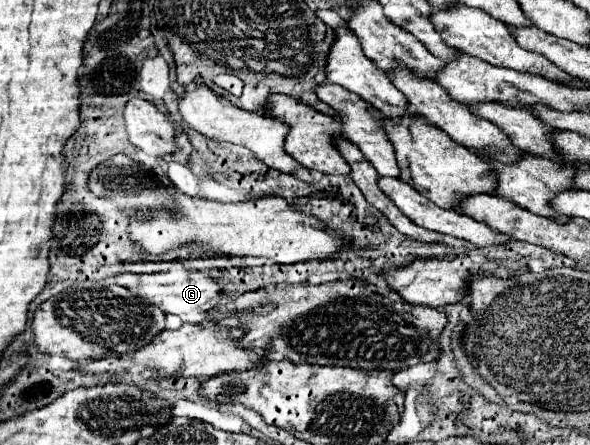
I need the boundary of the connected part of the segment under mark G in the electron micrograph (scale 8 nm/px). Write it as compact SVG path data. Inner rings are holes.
M177 265L177 267L173 267L169 271L161 271L161 273L151 273L151 275L123 273L123 275L113 277L113 281L117 285L131 289L139 297L143 297L147 303L155 303L165 313L173 313L173 315L181 317L185 323L211 321L207 313L219 305L219 293L223 291L221 285L213 277L209 277L207 273L201 273L201 271L191 273L183 265Z

